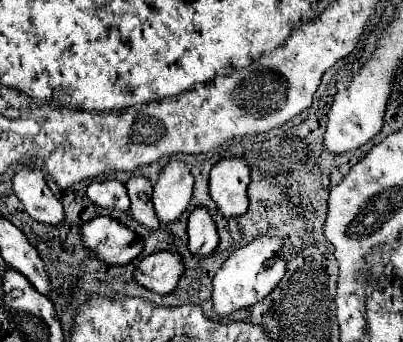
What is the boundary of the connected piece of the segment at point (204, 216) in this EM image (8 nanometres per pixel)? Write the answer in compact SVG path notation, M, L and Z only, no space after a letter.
M198 207L190 213L188 219L188 249L192 255L196 257L208 257L216 245L218 245L218 233L216 233L216 225L210 219L208 211Z

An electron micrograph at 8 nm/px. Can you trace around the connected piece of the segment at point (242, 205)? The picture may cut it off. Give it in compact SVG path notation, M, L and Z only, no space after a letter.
M222 159L210 171L210 197L226 219L242 217L248 209L246 187L250 181L244 159Z

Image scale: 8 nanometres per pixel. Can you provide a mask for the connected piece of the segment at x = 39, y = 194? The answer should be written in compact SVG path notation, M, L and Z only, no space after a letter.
M20 169L12 179L12 189L34 221L42 225L60 225L64 221L62 203L48 189L40 169Z

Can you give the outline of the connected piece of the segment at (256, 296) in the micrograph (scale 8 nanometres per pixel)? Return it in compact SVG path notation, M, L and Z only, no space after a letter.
M260 237L252 243L236 249L228 261L222 265L222 269L212 279L212 303L214 313L220 317L228 317L240 309L248 309L268 297L268 293L278 285L278 281L286 273L284 259L278 257L280 251L280 239L272 237Z

